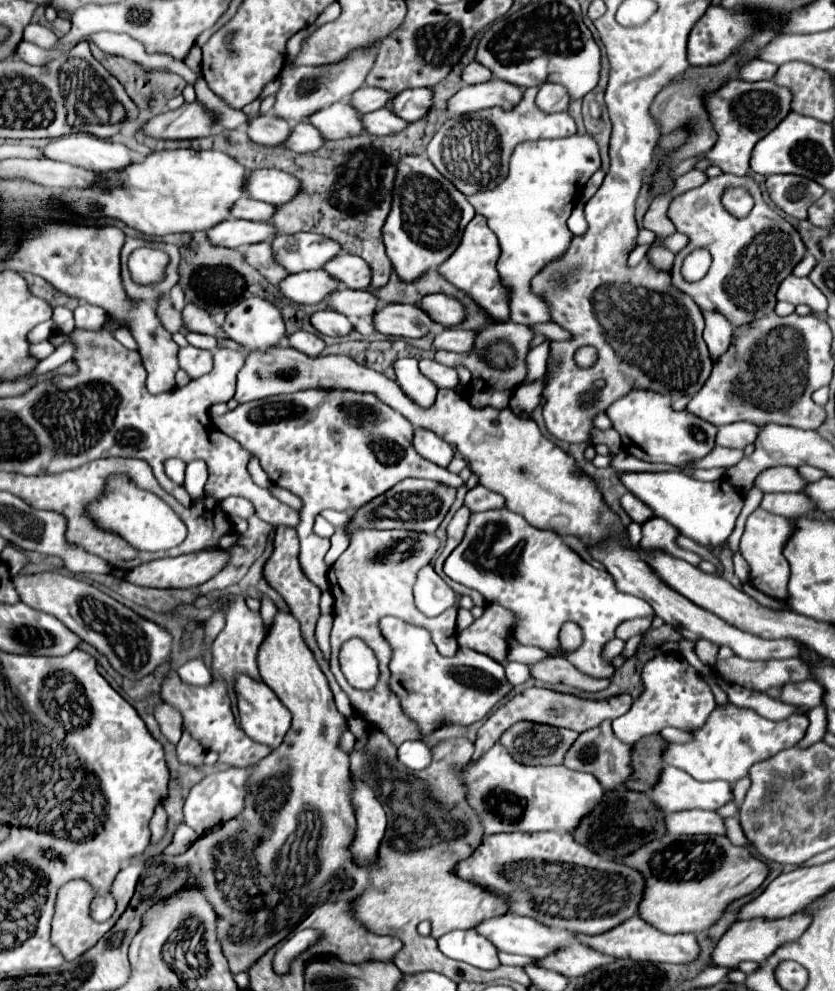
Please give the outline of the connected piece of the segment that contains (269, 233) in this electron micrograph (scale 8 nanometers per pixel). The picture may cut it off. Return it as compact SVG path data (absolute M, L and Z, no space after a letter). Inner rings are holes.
M224 220L222 224L214 226L210 232L210 242L226 248L244 248L256 242L272 240L278 236L276 226L266 222L250 222L250 220Z

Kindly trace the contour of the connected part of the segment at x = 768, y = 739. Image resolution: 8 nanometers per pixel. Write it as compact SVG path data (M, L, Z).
M718 706L710 714L706 728L694 732L694 740L690 744L668 744L664 750L664 764L680 768L696 780L726 780L734 784L738 778L746 776L750 764L766 760L784 748L796 746L804 738L808 724L806 716L790 716L782 722L772 722L758 716L754 710Z

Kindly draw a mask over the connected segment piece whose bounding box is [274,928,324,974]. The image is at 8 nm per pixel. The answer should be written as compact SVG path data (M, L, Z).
M302 930L302 932L294 932L282 946L280 950L276 952L274 956L274 970L278 974L286 974L290 970L290 964L300 956L304 954L310 946L318 944L322 940L322 932L318 930Z

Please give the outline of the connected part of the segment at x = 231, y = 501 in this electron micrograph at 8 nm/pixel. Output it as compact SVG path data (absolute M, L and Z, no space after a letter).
M229 497L220 502L220 506L226 514L231 516L238 516L244 519L255 514L255 509L250 501L242 497Z

